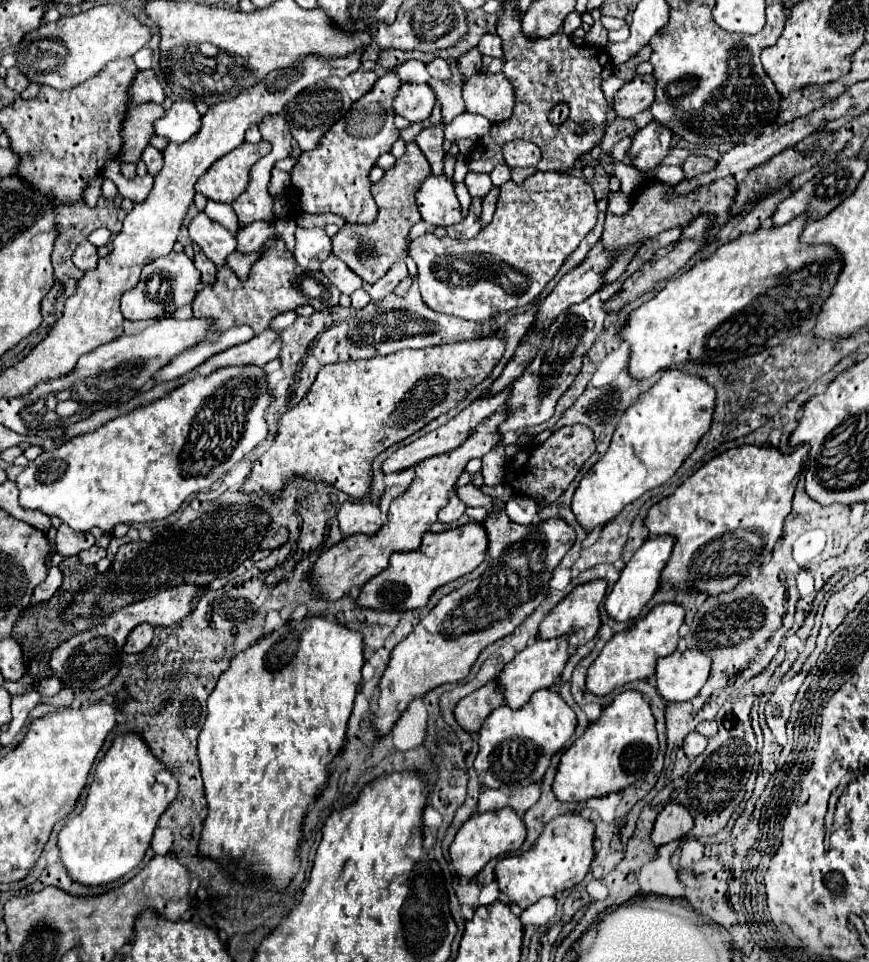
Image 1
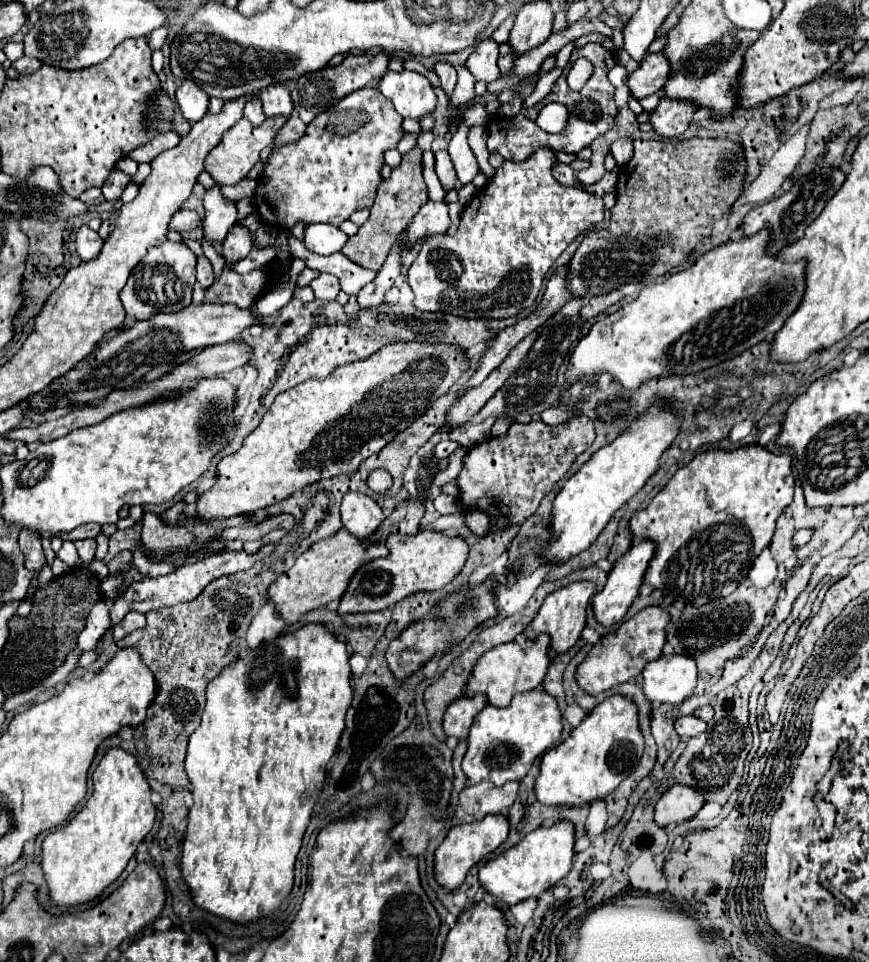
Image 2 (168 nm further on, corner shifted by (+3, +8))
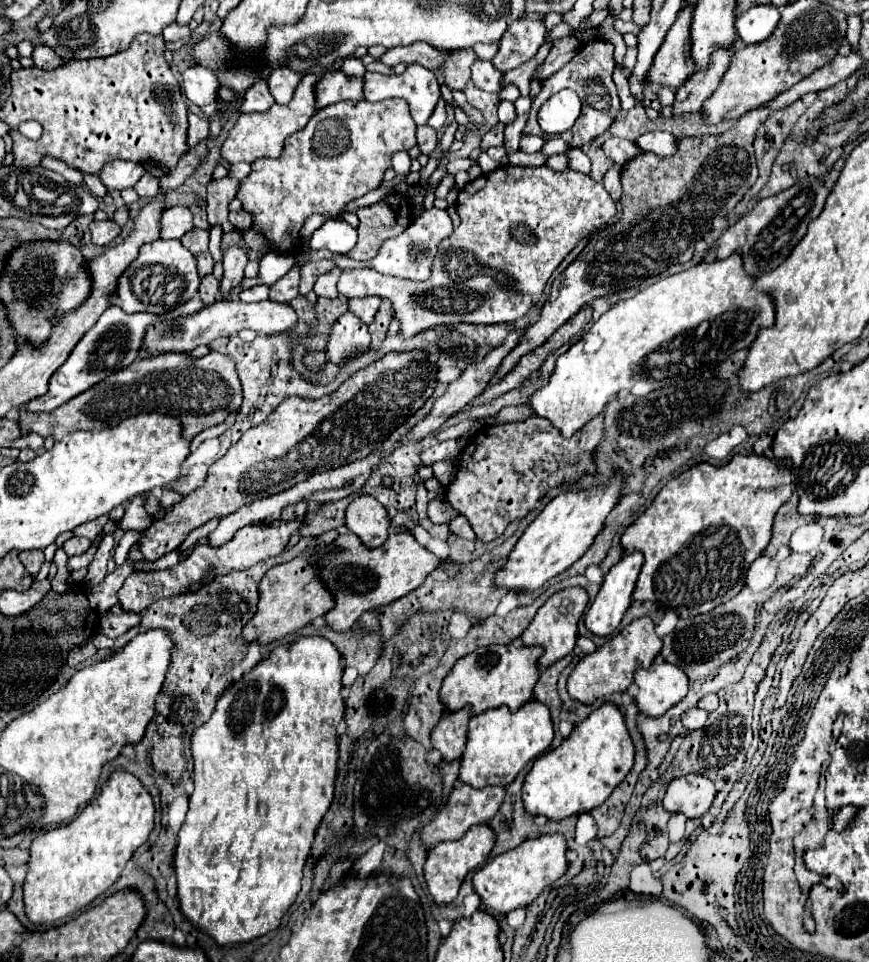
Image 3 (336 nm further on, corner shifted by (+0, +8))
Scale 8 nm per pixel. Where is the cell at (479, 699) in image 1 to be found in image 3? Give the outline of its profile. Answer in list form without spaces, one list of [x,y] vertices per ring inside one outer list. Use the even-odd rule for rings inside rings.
[[[460,709],[454,713],[444,713],[440,723],[432,729],[432,747],[442,753],[442,761],[454,761],[464,753],[466,729],[470,721],[470,709]]]

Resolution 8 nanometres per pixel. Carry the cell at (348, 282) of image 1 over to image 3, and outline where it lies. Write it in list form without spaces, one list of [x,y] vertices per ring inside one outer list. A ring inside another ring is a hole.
[[[506,165],[506,167],[500,167],[500,169],[492,171],[492,173],[480,175],[478,179],[466,183],[466,187],[458,193],[456,211],[458,211],[462,223],[460,223],[460,227],[454,229],[454,233],[452,233],[448,239],[444,239],[444,241],[438,245],[440,251],[438,251],[438,257],[434,259],[432,275],[430,275],[428,281],[416,283],[416,281],[411,281],[410,279],[396,279],[396,277],[380,275],[380,273],[376,273],[374,269],[366,269],[366,267],[364,267],[364,269],[348,269],[348,271],[344,271],[344,273],[340,275],[340,281],[338,281],[338,291],[340,291],[342,295],[346,295],[348,299],[352,299],[352,297],[368,297],[368,295],[380,297],[382,301],[388,299],[388,301],[392,303],[392,317],[400,323],[400,329],[398,329],[398,331],[400,331],[400,335],[406,337],[406,339],[414,337],[416,333],[422,333],[424,329],[432,329],[432,327],[436,327],[436,325],[454,325],[454,323],[478,323],[478,325],[512,323],[512,321],[524,317],[524,315],[530,311],[530,307],[538,303],[538,299],[542,297],[542,291],[544,291],[544,287],[546,287],[546,281],[550,279],[550,275],[554,273],[554,269],[564,261],[564,257],[566,257],[586,235],[594,233],[594,231],[600,229],[604,223],[608,223],[608,221],[614,219],[614,215],[616,215],[616,205],[614,205],[612,197],[608,195],[608,191],[604,189],[604,185],[600,185],[600,183],[592,181],[588,175],[576,173],[576,171],[572,171],[572,169],[554,171],[554,169],[546,167],[546,165],[544,165],[544,167],[514,167],[514,165]],[[520,221],[526,223],[526,225],[534,231],[534,235],[538,237],[538,243],[536,243],[536,245],[528,247],[528,245],[522,245],[522,243],[518,243],[518,241],[514,241],[514,239],[510,237],[510,223],[520,223]]]

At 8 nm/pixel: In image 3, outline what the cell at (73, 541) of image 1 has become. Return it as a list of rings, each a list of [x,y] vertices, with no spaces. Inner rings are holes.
[[[98,517],[96,521],[88,521],[88,523],[80,525],[80,527],[76,527],[76,529],[74,529],[74,535],[86,537],[86,539],[94,539],[94,537],[104,529],[106,521],[108,521],[108,517]]]

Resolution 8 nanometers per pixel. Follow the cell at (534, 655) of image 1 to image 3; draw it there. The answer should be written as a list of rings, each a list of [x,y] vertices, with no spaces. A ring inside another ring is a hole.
[[[518,643],[476,649],[470,655],[456,661],[456,665],[450,669],[440,689],[440,701],[448,711],[458,711],[470,705],[474,715],[502,705],[506,705],[510,711],[516,711],[532,699],[532,691],[538,681],[540,655],[540,647],[526,647]]]

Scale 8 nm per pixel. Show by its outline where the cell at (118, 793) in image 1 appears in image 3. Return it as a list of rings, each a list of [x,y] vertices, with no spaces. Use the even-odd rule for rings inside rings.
[[[120,769],[114,771],[108,783],[102,787],[100,795],[92,799],[82,809],[82,813],[70,821],[70,825],[44,831],[32,841],[28,875],[24,879],[24,897],[22,897],[26,917],[34,925],[48,925],[90,905],[98,895],[102,895],[116,883],[120,871],[132,859],[134,851],[148,839],[152,829],[154,829],[154,803],[150,793],[132,773]]]

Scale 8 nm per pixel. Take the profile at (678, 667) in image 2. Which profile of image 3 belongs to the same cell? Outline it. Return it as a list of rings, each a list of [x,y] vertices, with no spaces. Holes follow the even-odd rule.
[[[670,663],[650,665],[634,673],[638,685],[636,707],[646,717],[660,717],[688,693],[688,677],[682,669]]]

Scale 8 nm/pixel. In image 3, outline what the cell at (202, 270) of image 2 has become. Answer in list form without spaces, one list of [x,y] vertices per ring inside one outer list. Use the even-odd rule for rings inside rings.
[[[206,275],[202,281],[200,281],[200,289],[198,289],[198,295],[202,299],[202,303],[208,307],[216,301],[216,295],[220,291],[220,283],[214,279],[214,275]]]

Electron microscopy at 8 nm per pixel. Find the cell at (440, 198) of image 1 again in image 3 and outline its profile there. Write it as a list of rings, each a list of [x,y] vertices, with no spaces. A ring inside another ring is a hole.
[[[432,207],[432,209],[424,211],[422,215],[414,217],[414,219],[412,219],[412,225],[408,225],[408,229],[404,229],[404,233],[400,233],[398,237],[388,239],[388,241],[382,245],[380,253],[378,253],[372,261],[357,262],[345,254],[335,254],[327,249],[312,250],[309,248],[298,254],[296,259],[304,259],[306,261],[332,259],[337,267],[343,269],[372,267],[372,269],[376,269],[378,273],[384,273],[384,275],[404,277],[404,279],[412,279],[412,281],[424,281],[424,279],[428,279],[430,273],[432,273],[432,261],[434,261],[434,257],[436,257],[436,253],[438,253],[438,243],[440,243],[444,237],[448,237],[450,233],[452,233],[452,221],[450,221],[448,211]]]

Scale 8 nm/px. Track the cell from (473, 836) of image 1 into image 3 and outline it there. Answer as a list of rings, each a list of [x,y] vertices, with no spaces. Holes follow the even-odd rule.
[[[476,825],[462,839],[440,843],[428,851],[428,859],[424,865],[424,879],[426,879],[428,891],[430,891],[436,905],[444,905],[444,903],[450,903],[456,899],[458,889],[460,889],[466,873],[486,861],[492,845],[494,845],[492,829],[488,829],[488,825]]]

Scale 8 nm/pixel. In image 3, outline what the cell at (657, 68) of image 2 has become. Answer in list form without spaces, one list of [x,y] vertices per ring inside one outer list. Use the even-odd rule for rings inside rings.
[[[684,3],[678,19],[670,27],[662,47],[654,57],[654,65],[648,73],[650,83],[664,87],[680,87],[694,73],[692,57],[690,57],[690,23],[692,23],[692,3]]]

